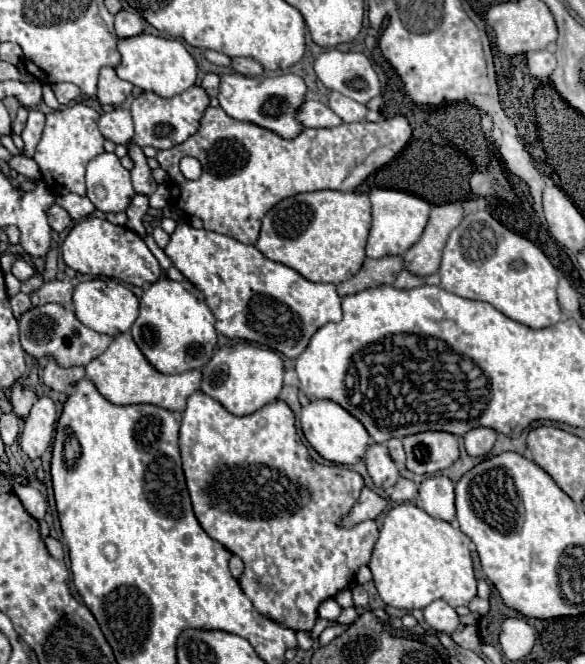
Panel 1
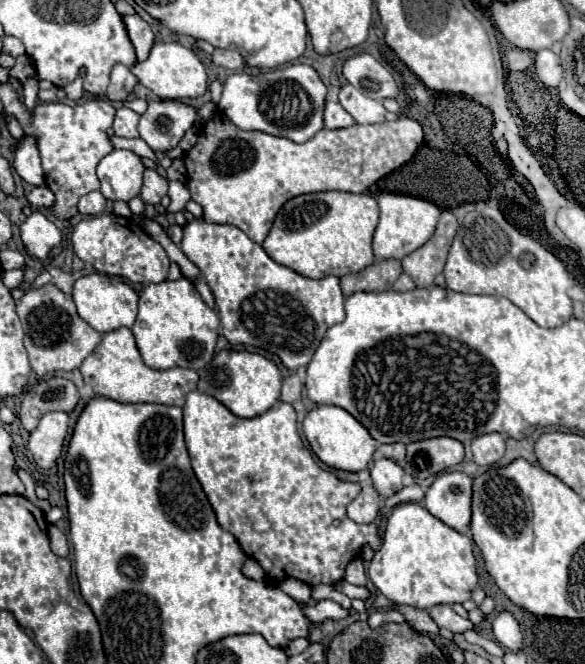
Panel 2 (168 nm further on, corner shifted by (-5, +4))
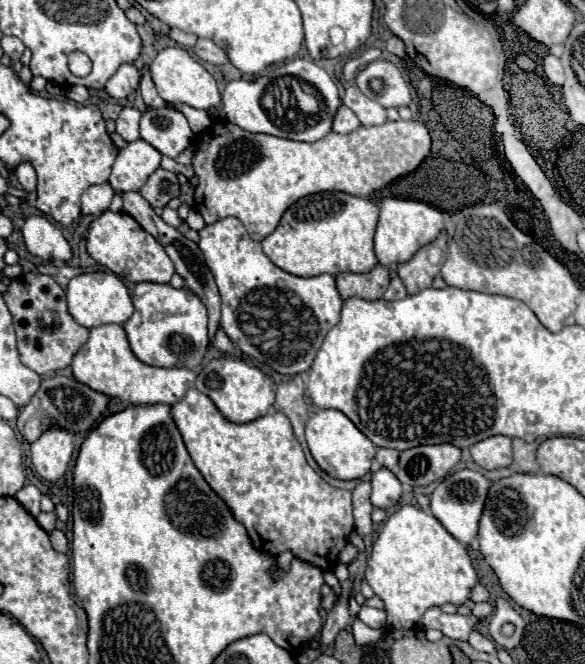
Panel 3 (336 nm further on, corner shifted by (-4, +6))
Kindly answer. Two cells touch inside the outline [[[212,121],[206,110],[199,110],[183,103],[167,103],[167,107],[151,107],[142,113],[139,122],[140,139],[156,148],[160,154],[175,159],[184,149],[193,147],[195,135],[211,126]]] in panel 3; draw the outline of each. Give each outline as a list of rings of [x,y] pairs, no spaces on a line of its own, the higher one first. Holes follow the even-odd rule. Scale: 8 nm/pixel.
[[[167,103],[167,107],[178,110],[186,116],[194,135],[200,134],[200,132],[203,132],[212,124],[213,119],[206,110],[199,110],[199,108],[194,108],[193,106],[188,106],[188,104],[183,103]]]
[[[151,107],[142,113],[140,139],[170,158],[177,158],[195,143],[194,132],[182,112],[169,107]]]

